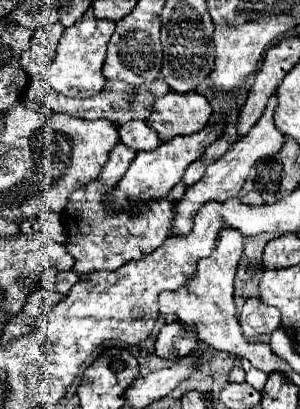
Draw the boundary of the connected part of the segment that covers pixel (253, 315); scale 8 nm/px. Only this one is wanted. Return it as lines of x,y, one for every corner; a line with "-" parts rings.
247,299
241,317
241,329
247,337
261,333
273,333
281,327
281,313
275,307
265,305
261,299

